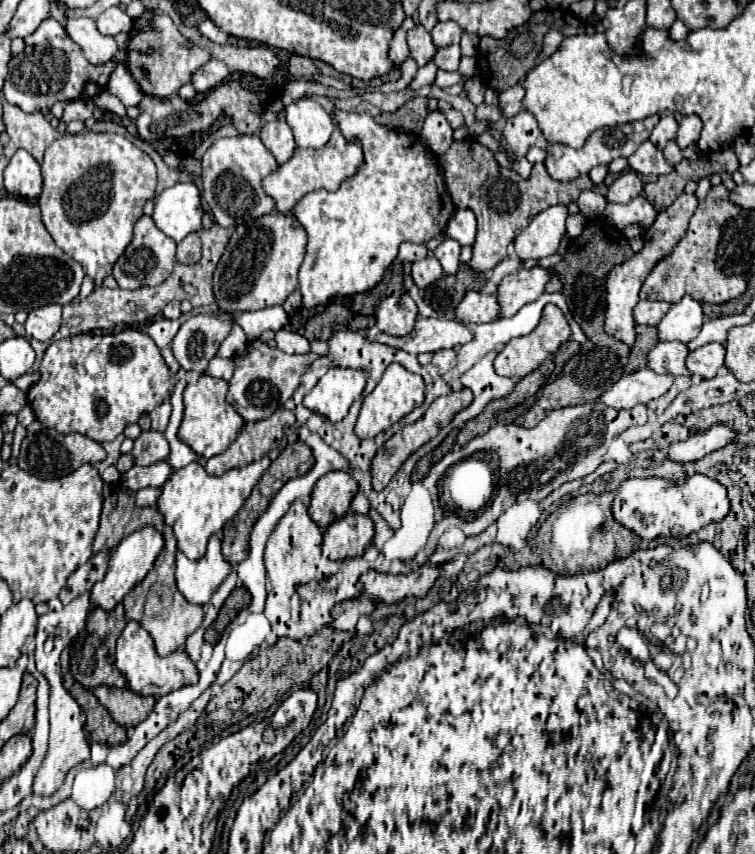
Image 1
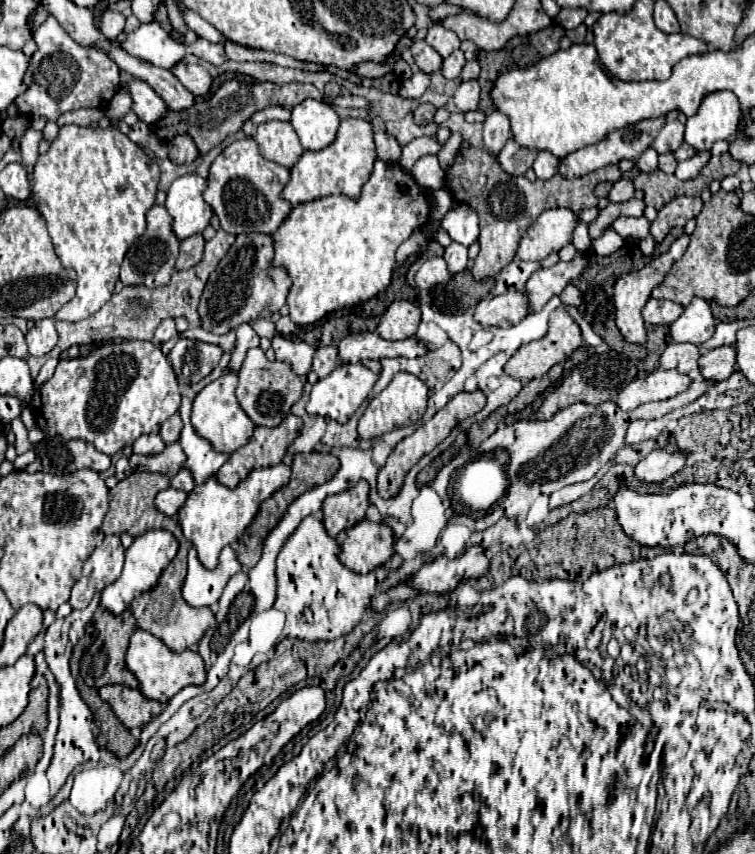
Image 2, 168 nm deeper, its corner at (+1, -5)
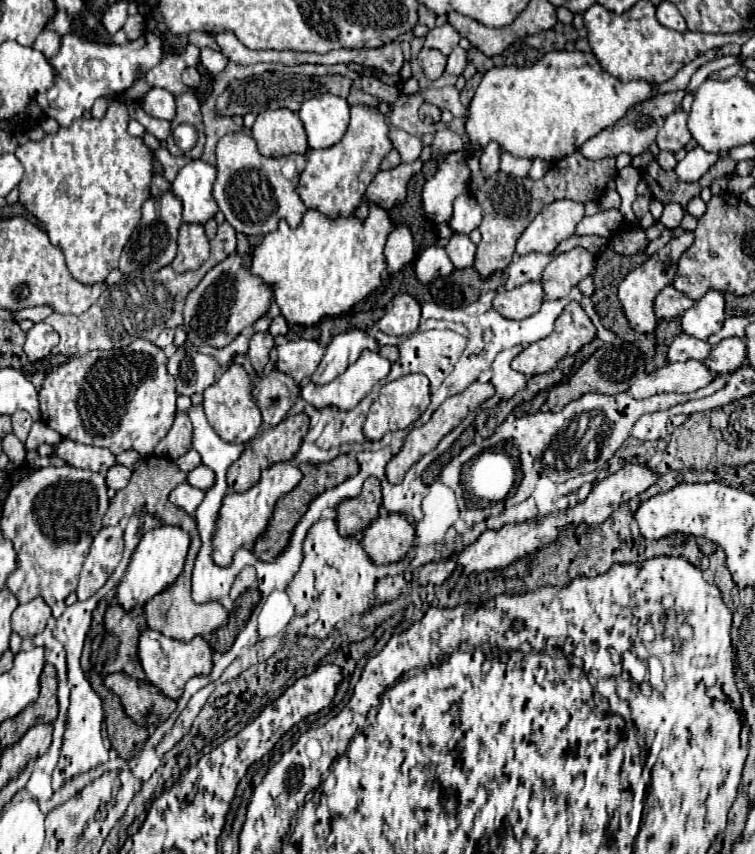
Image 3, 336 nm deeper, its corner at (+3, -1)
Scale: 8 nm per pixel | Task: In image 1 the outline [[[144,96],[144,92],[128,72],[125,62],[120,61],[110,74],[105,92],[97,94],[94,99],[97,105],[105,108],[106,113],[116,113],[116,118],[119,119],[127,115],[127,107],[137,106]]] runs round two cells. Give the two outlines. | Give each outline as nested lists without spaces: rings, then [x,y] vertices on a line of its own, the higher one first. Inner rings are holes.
[[[119,62],[110,74],[105,93],[113,95],[127,107],[137,106],[145,96],[144,92],[128,72],[125,62]]]
[[[101,92],[100,94],[97,94],[94,99],[97,105],[105,108],[106,113],[109,113],[109,111],[110,113],[116,113],[116,118],[118,119],[127,115],[125,105],[113,95]]]

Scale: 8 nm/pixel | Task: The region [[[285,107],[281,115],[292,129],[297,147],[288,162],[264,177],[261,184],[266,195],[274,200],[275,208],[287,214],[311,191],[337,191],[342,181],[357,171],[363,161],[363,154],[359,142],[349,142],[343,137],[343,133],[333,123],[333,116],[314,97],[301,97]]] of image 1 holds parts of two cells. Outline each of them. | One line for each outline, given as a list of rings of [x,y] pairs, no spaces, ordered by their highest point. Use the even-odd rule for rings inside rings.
[[[301,97],[285,107],[281,115],[292,129],[296,146],[320,148],[328,143],[337,127],[333,116],[314,97]]]
[[[338,128],[334,129],[326,145],[320,148],[297,146],[287,163],[279,165],[262,180],[263,191],[274,200],[275,208],[284,214],[291,213],[300,199],[311,191],[326,189],[337,191],[342,181],[352,177],[363,161],[362,149],[357,140],[349,142]]]

